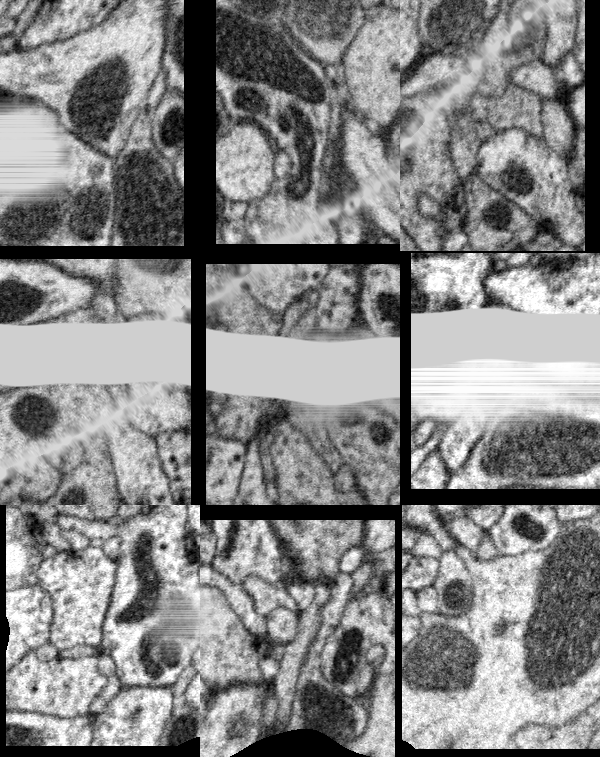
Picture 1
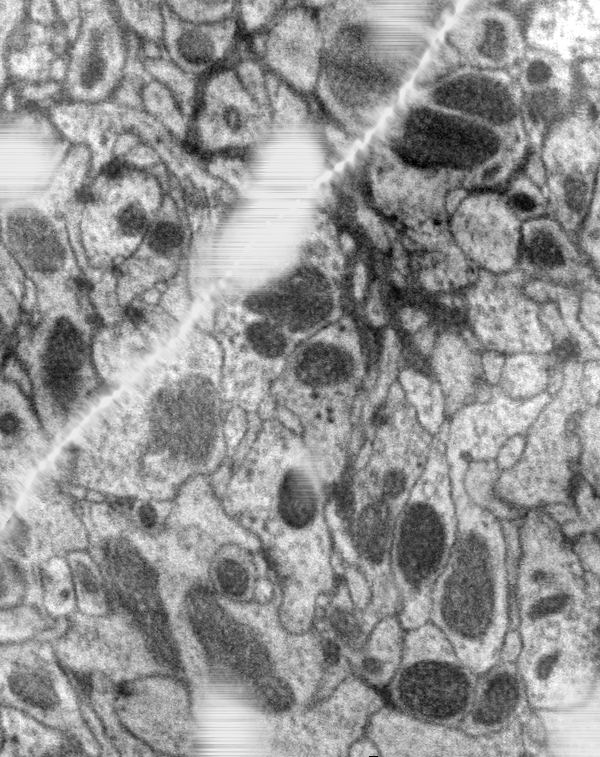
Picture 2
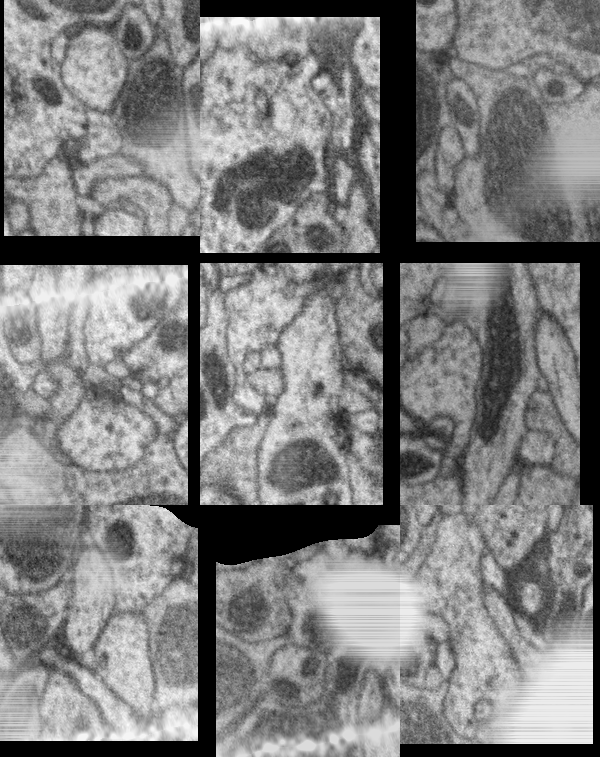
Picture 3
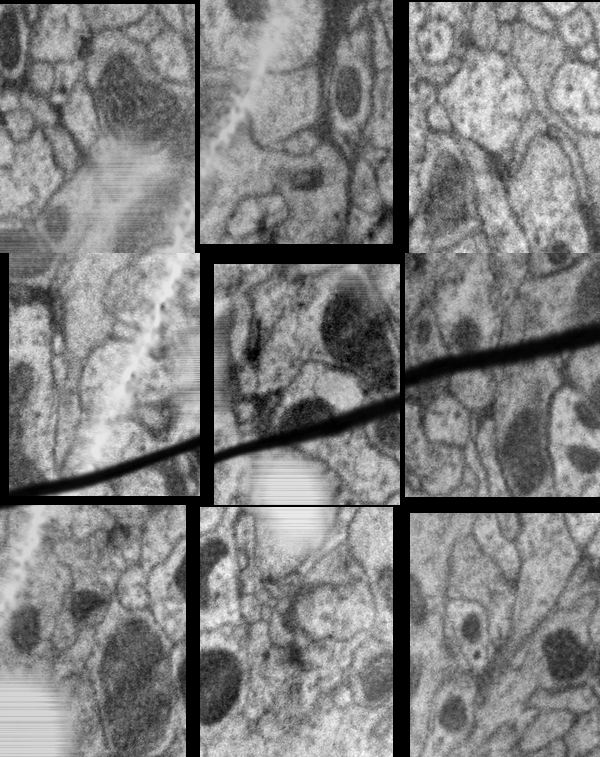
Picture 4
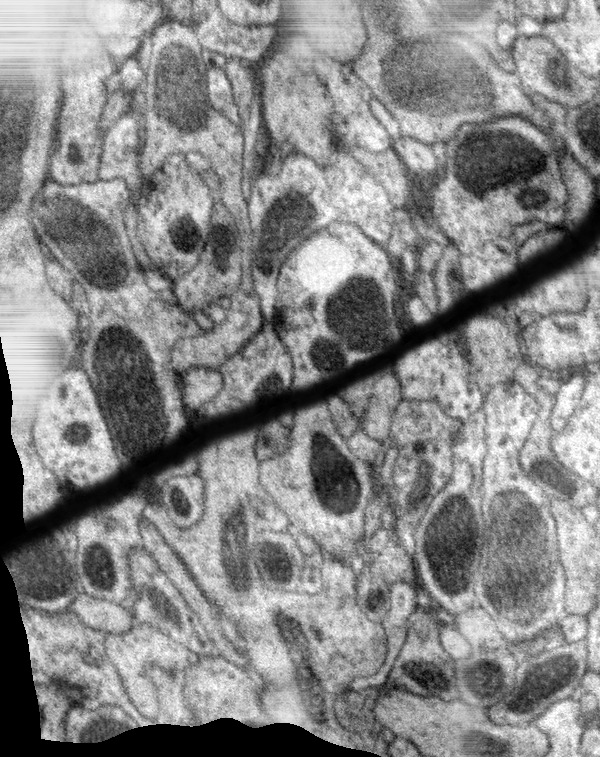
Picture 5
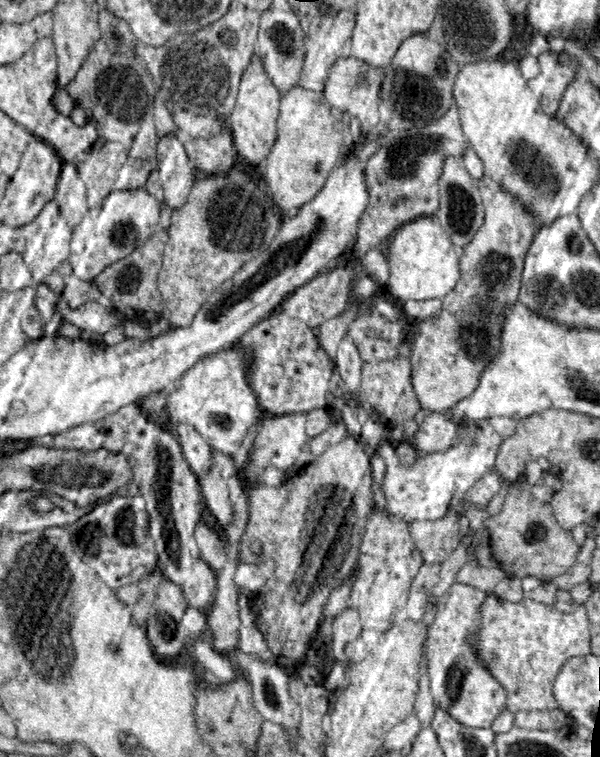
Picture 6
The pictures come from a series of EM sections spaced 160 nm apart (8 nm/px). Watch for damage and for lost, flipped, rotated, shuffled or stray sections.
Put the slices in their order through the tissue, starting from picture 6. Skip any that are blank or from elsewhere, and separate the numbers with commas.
6, 1, 3, 2, 5, 4

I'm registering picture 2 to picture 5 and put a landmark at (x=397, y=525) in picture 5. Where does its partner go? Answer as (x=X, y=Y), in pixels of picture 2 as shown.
(x=361, y=546)

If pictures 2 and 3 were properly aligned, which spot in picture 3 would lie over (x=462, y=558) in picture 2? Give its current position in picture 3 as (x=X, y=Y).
(x=232, y=441)

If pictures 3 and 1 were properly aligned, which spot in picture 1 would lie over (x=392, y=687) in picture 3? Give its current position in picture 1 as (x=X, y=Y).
(x=107, y=16)

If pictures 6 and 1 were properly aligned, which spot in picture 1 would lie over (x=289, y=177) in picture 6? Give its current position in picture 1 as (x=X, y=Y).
(x=393, y=100)

